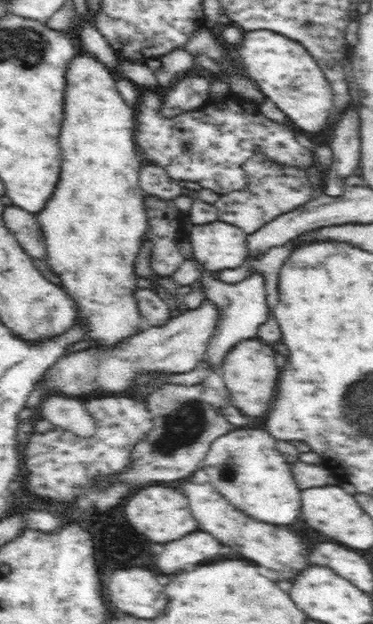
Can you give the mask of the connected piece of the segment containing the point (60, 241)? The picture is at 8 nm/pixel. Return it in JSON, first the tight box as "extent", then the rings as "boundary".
{"extent":[37,50,149,345],"boundary":[[[88,50],[86,51],[77,51],[77,61],[73,61],[73,75],[69,73],[69,75],[66,75],[65,73],[65,86],[66,86],[66,77],[69,76],[69,109],[65,109],[65,133],[61,133],[61,157],[63,157],[63,161],[61,161],[61,171],[59,173],[59,181],[57,181],[56,189],[53,191],[52,197],[45,203],[45,208],[41,209],[41,212],[37,214],[38,223],[41,224],[42,227],[42,235],[45,245],[45,255],[47,256],[47,265],[51,267],[51,271],[55,271],[59,277],[61,277],[61,281],[63,281],[63,287],[64,291],[68,293],[70,297],[74,301],[76,301],[77,305],[77,311],[81,311],[81,317],[87,321],[87,325],[89,325],[89,335],[87,335],[87,339],[89,341],[95,341],[95,345],[113,345],[113,343],[119,344],[121,341],[125,341],[125,337],[133,336],[133,333],[137,333],[137,331],[140,331],[142,329],[139,329],[139,321],[141,321],[141,316],[139,316],[139,308],[137,308],[137,301],[135,301],[135,297],[133,297],[133,289],[137,287],[135,285],[135,269],[133,269],[133,261],[137,259],[137,253],[139,253],[139,249],[141,249],[141,243],[143,243],[143,237],[145,237],[145,231],[147,231],[147,227],[149,227],[149,224],[147,224],[147,214],[145,214],[145,205],[143,205],[143,190],[141,189],[141,186],[139,185],[139,177],[140,177],[140,171],[141,171],[141,161],[142,157],[139,157],[138,149],[135,149],[135,139],[134,136],[134,125],[135,125],[135,119],[133,118],[133,107],[127,105],[125,103],[125,100],[123,100],[123,97],[119,92],[117,92],[117,87],[115,86],[115,78],[113,78],[112,71],[109,70],[105,64],[102,62],[99,62],[99,60]]]}

